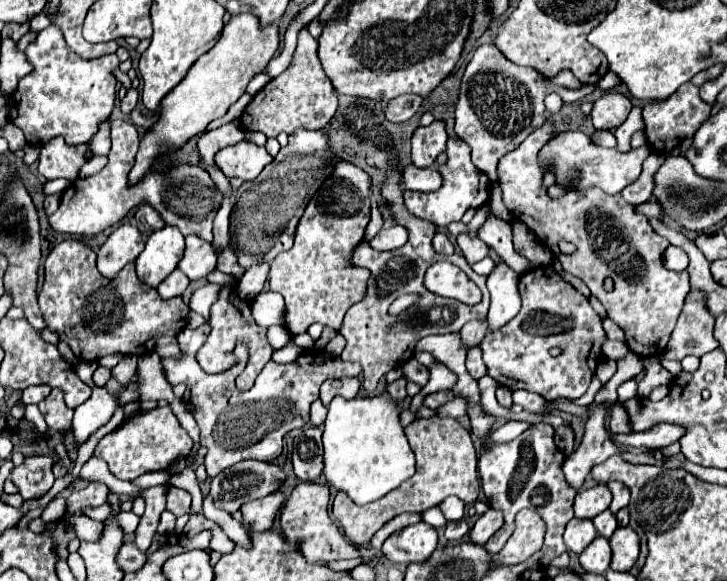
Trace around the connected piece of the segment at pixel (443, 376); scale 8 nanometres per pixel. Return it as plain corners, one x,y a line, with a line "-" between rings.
414,352
414,358
423,366
429,368
429,382
423,386
421,390
421,398
425,398
429,392
435,390
449,390
455,384
455,374
445,368
441,362
437,362
430,353
427,352

